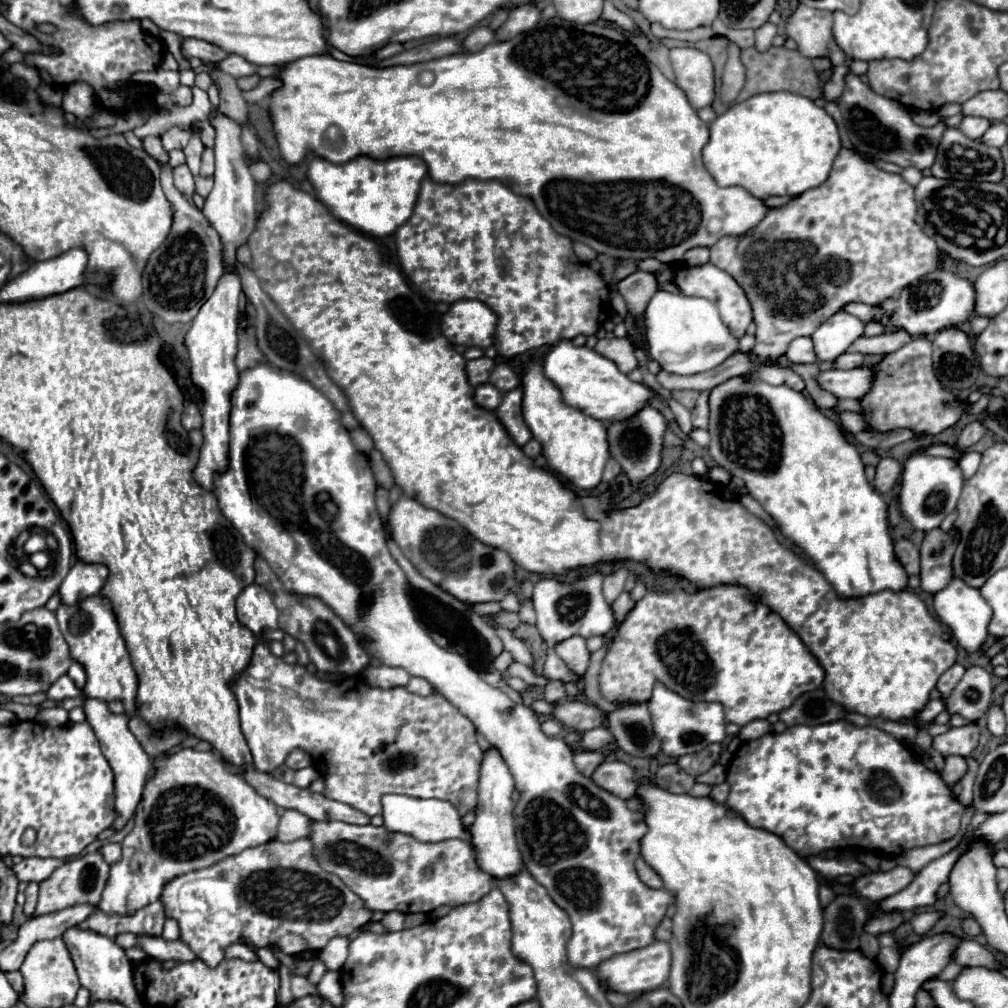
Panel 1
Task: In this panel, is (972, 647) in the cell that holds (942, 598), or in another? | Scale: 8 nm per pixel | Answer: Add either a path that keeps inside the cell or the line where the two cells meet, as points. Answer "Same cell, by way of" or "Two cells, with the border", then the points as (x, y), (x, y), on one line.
Same cell, by way of (960, 622)

